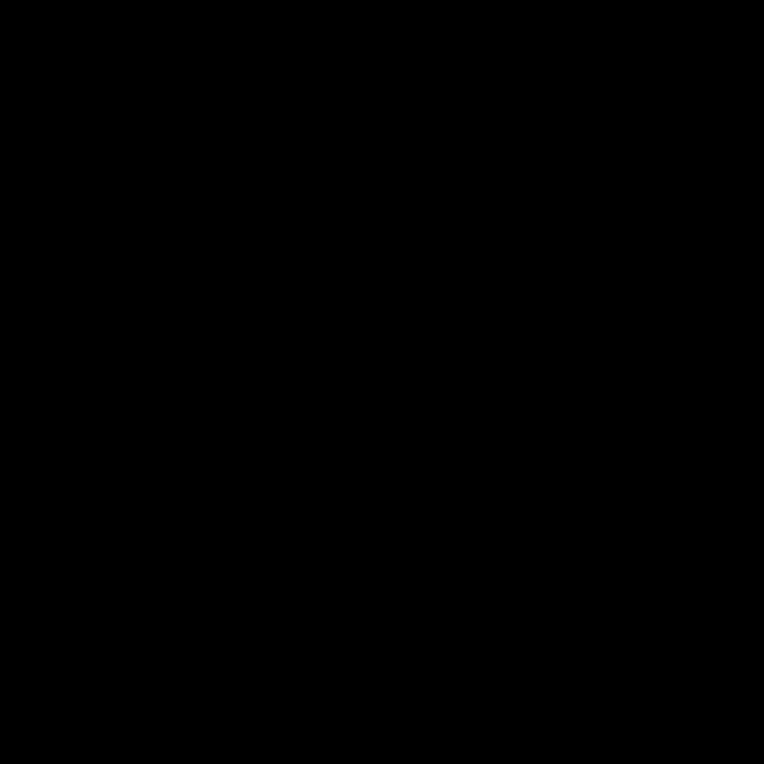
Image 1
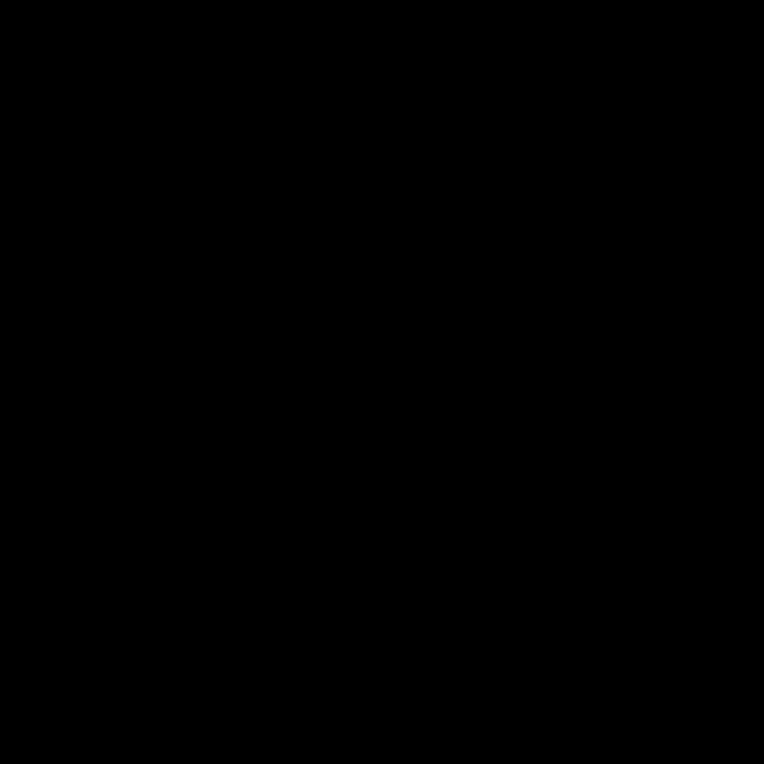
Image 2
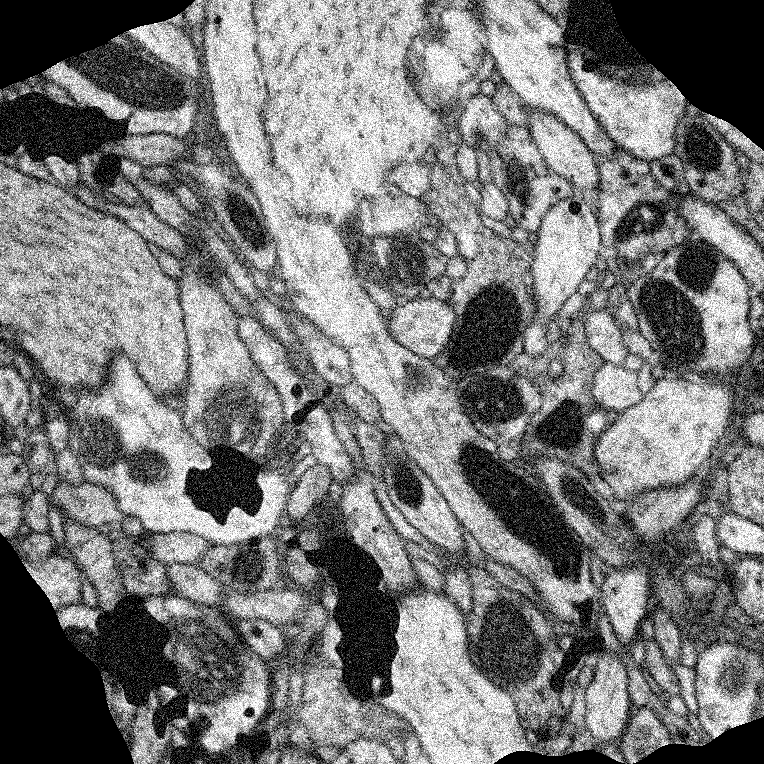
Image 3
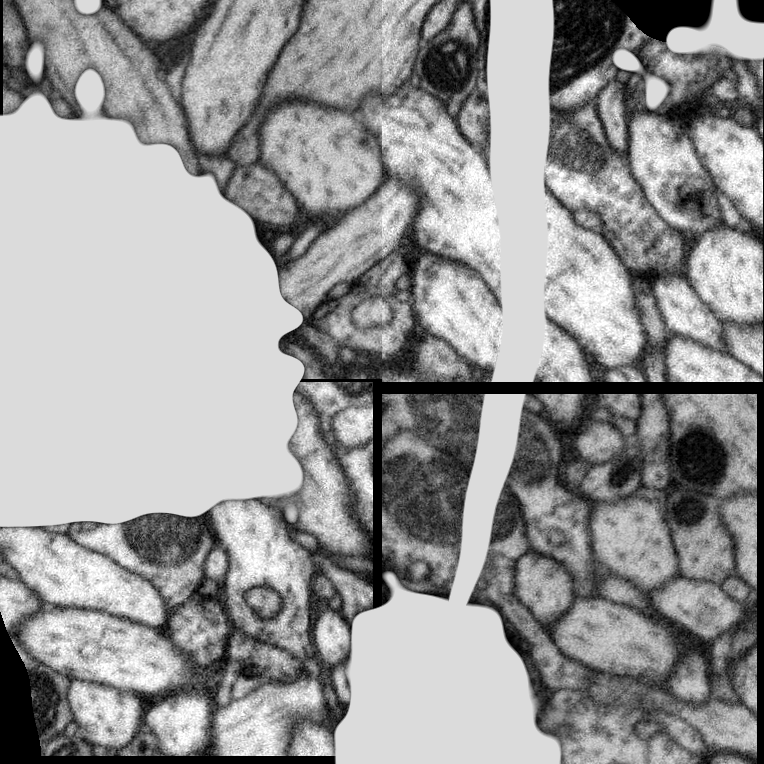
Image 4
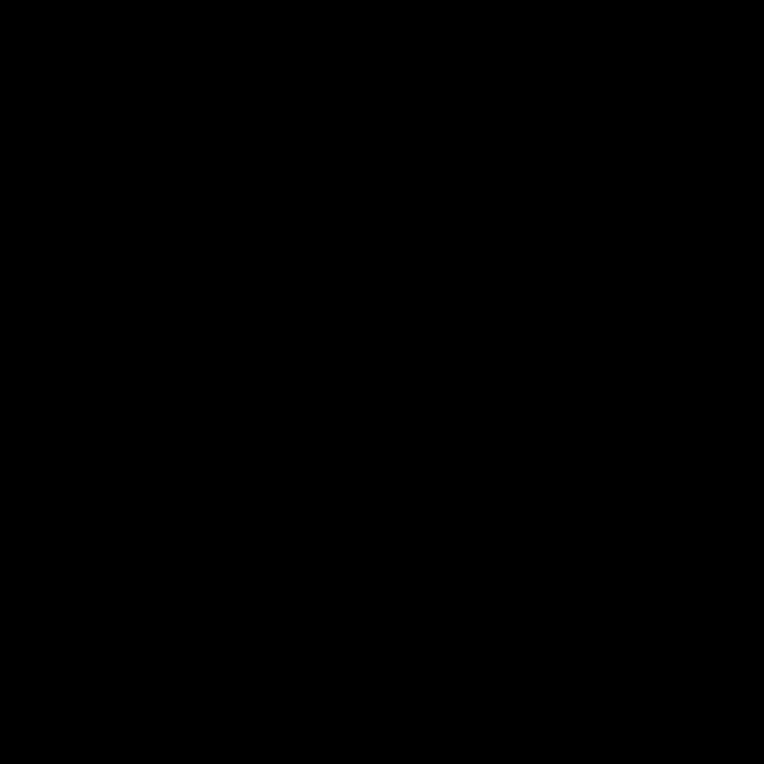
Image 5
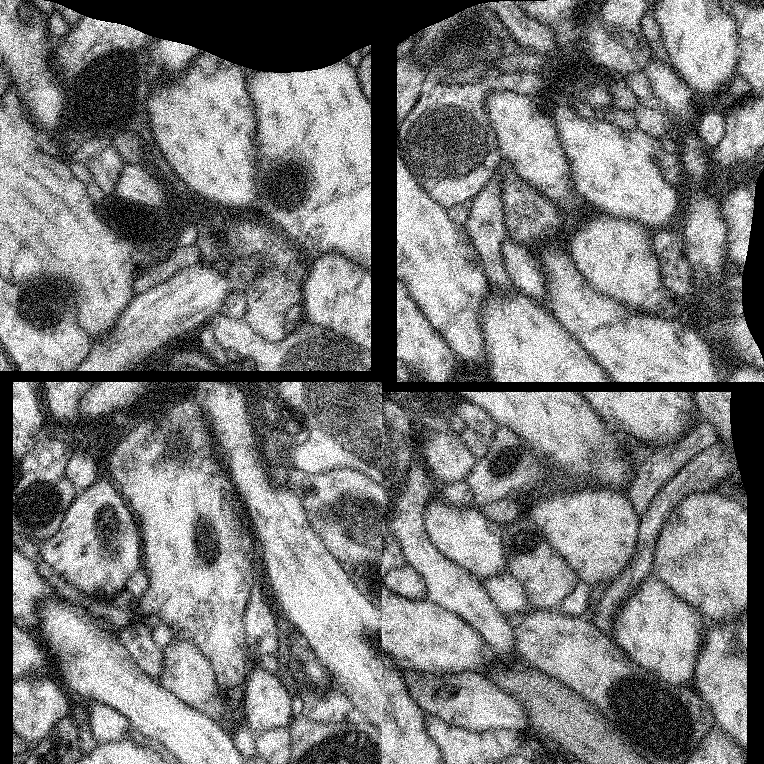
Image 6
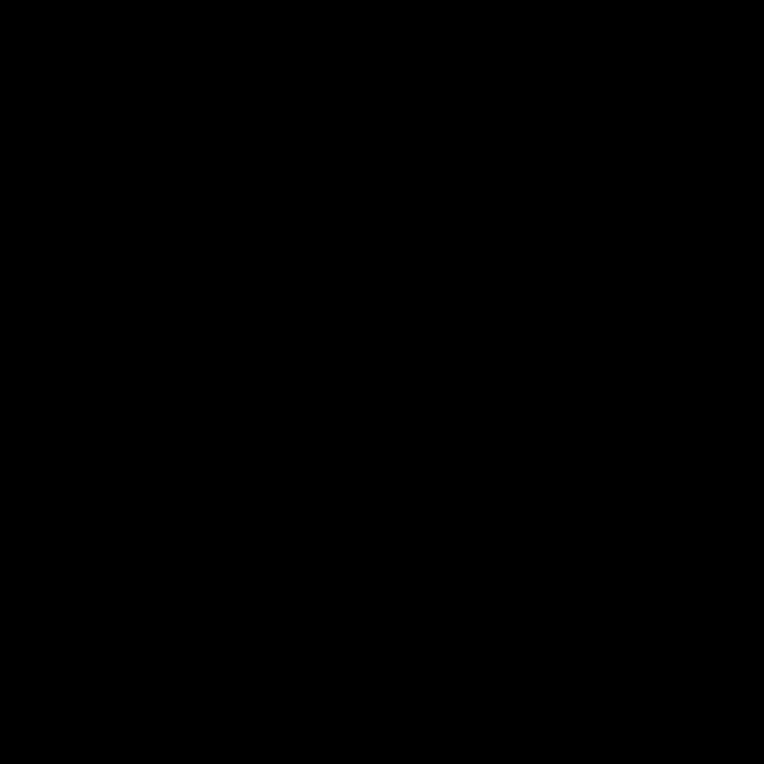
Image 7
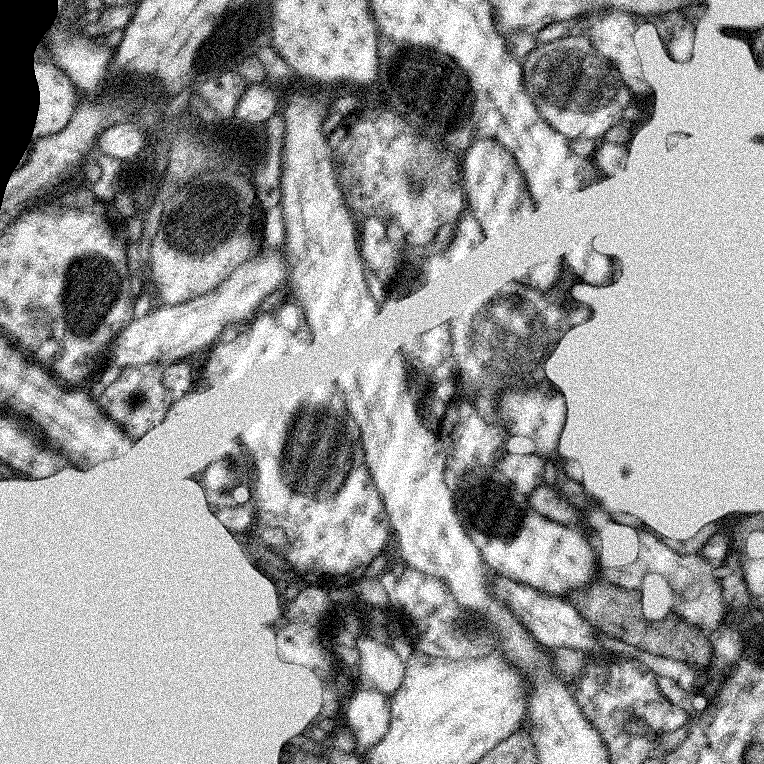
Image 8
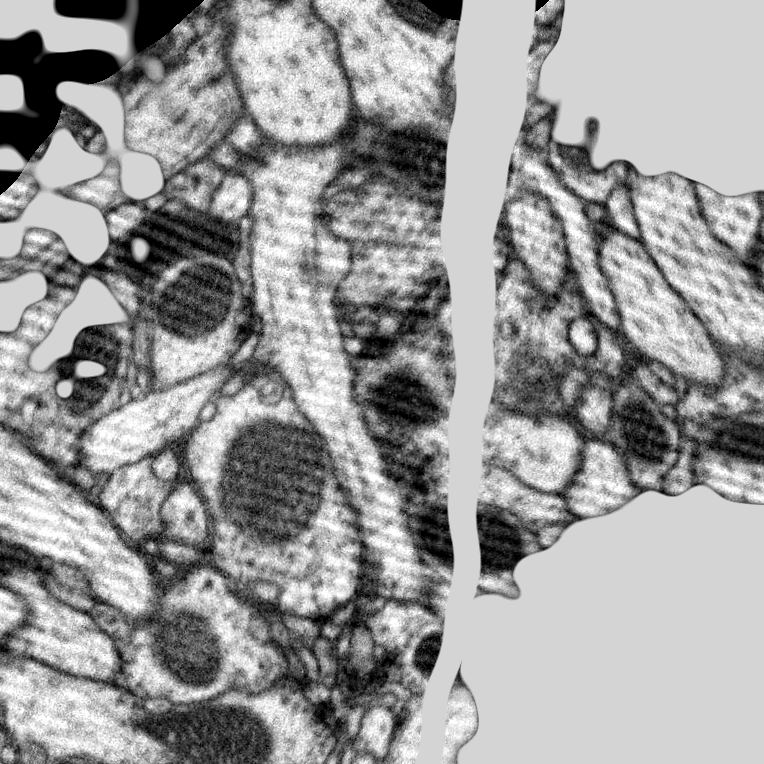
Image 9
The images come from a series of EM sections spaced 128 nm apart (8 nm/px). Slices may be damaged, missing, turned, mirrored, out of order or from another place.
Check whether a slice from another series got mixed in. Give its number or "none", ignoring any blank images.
3

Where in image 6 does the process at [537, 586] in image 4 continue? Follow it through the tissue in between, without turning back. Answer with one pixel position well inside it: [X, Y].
[405, 582]

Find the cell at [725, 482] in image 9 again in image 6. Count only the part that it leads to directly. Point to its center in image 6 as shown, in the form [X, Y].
[597, 530]

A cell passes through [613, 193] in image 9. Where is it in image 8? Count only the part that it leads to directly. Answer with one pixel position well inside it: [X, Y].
[613, 160]

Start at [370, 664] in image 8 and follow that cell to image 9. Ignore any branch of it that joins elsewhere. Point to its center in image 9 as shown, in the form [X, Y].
[376, 728]

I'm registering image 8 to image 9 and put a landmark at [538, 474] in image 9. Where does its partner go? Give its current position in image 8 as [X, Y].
[521, 420]

